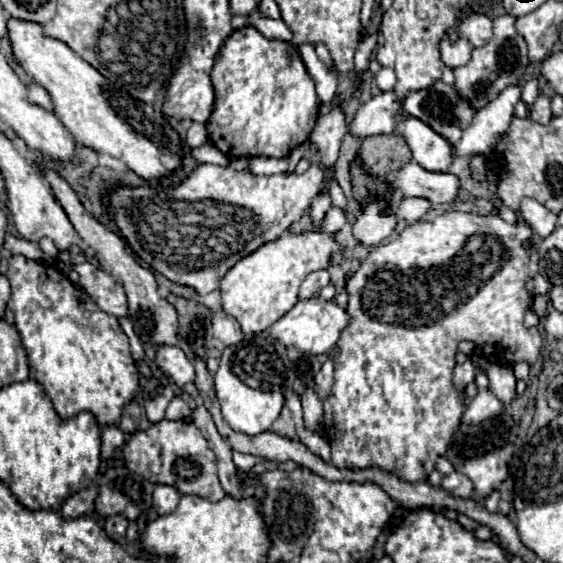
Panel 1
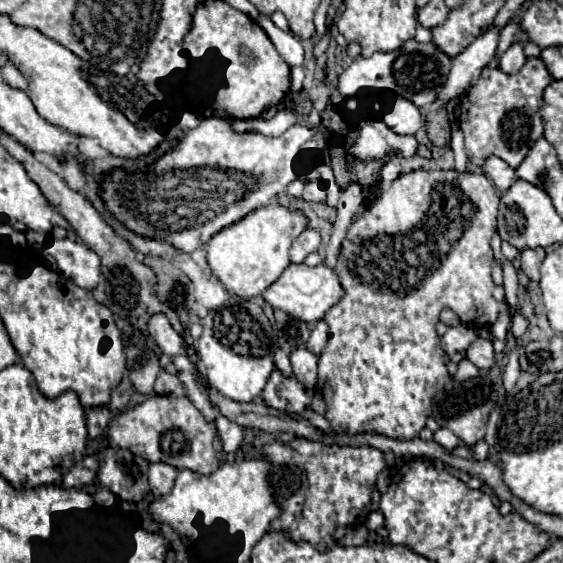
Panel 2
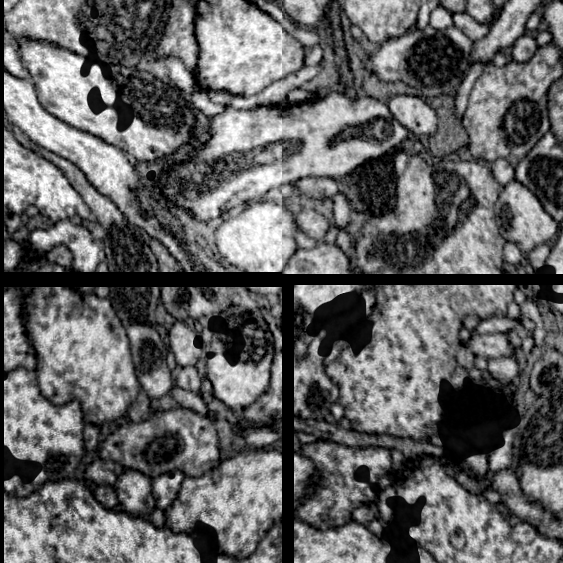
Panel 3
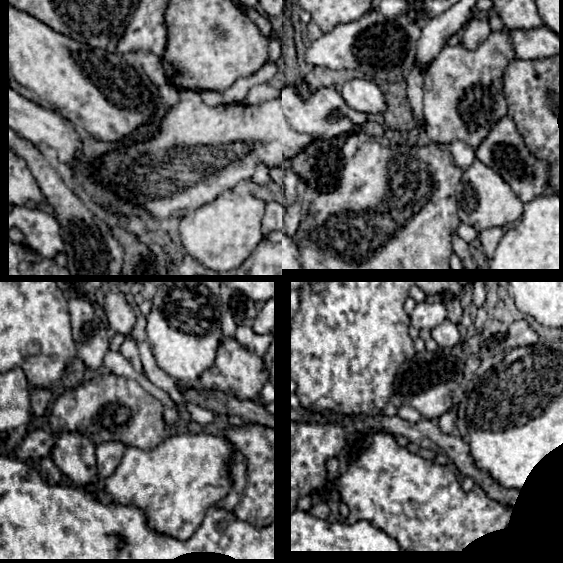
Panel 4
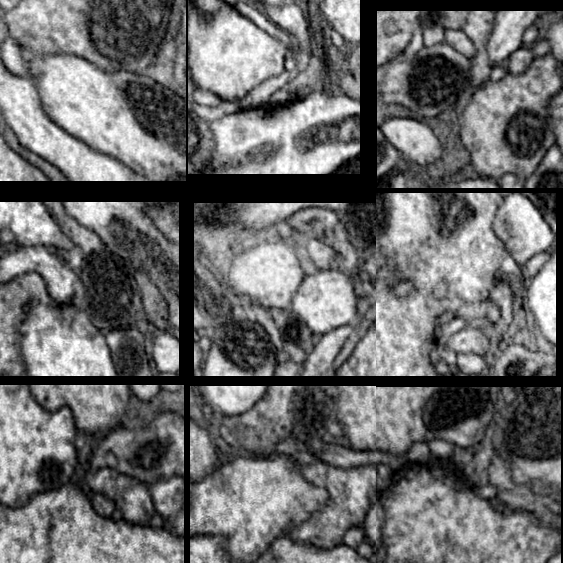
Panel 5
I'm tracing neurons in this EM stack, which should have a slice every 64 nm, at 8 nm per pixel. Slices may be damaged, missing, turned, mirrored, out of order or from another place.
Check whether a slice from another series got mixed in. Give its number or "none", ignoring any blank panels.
none

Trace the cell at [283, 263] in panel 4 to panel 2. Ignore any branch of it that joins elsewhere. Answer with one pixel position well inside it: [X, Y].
[307, 293]

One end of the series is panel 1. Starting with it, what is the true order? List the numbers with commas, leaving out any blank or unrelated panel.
1, 2, 4, 3, 5

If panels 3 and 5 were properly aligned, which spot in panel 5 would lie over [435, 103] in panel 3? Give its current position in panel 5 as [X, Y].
[432, 123]

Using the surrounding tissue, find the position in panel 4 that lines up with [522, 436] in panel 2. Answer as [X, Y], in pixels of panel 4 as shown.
[485, 415]

